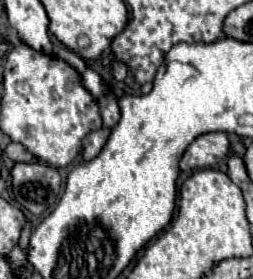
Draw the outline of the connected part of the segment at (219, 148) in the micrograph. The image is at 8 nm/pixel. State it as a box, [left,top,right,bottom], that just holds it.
[180,132,232,170]

